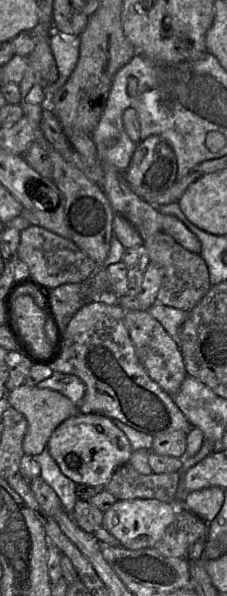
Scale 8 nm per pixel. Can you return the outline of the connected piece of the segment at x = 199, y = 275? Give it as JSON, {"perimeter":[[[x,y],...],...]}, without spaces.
{"perimeter":[[[163,231],[149,236],[144,240],[143,246],[149,254],[150,262],[164,270],[156,301],[183,311],[191,310],[211,287],[208,268],[201,255],[186,250]]]}

